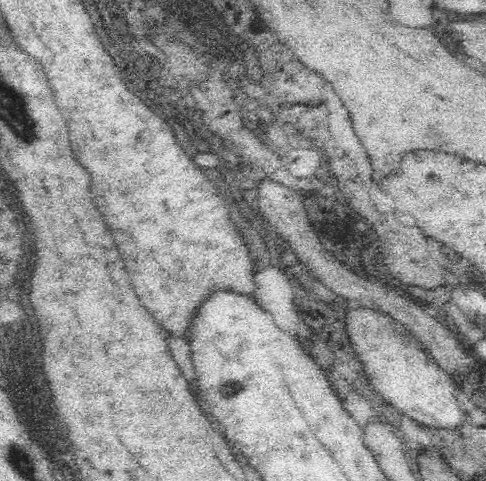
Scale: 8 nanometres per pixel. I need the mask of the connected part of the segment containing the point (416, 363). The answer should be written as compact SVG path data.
M361 307L348 312L346 330L351 346L356 351L357 358L363 364L371 383L371 396L376 401L388 402L392 409L397 409L403 415L411 418L414 423L421 424L426 429L456 431L463 426L466 412L460 409L460 405L458 405L458 399L456 399L458 391L450 374L441 369L429 357L427 351L420 347L409 330L381 312L374 312Z

